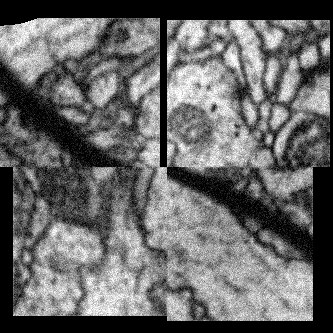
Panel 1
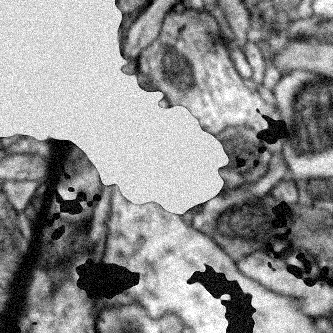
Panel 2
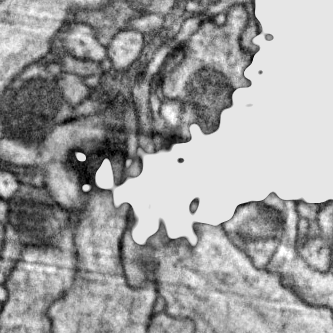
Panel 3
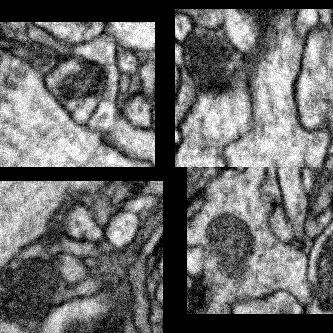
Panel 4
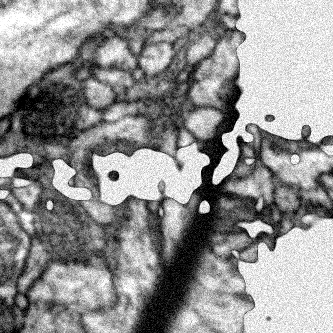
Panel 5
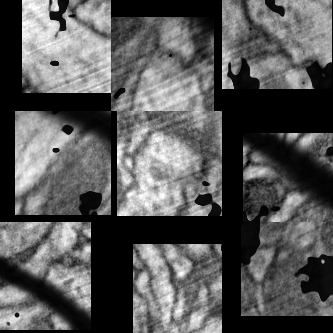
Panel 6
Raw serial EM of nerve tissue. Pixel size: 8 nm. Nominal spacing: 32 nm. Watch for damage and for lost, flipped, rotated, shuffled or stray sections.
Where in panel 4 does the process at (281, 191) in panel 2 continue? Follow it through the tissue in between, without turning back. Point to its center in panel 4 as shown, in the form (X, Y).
(128, 62)

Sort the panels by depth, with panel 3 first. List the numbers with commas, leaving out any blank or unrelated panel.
3, 4, 5, 1, 6, 2

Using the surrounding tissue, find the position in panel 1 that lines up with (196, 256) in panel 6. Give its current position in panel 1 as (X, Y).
(287, 24)

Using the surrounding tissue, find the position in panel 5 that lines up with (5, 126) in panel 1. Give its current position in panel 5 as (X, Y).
(11, 137)

